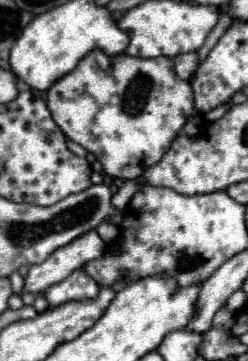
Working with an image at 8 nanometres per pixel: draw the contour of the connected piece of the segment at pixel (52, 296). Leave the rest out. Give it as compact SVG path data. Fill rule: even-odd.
M77 269L61 283L51 285L45 291L45 299L49 301L49 309L55 309L69 301L93 301L97 293L99 285L83 269Z

